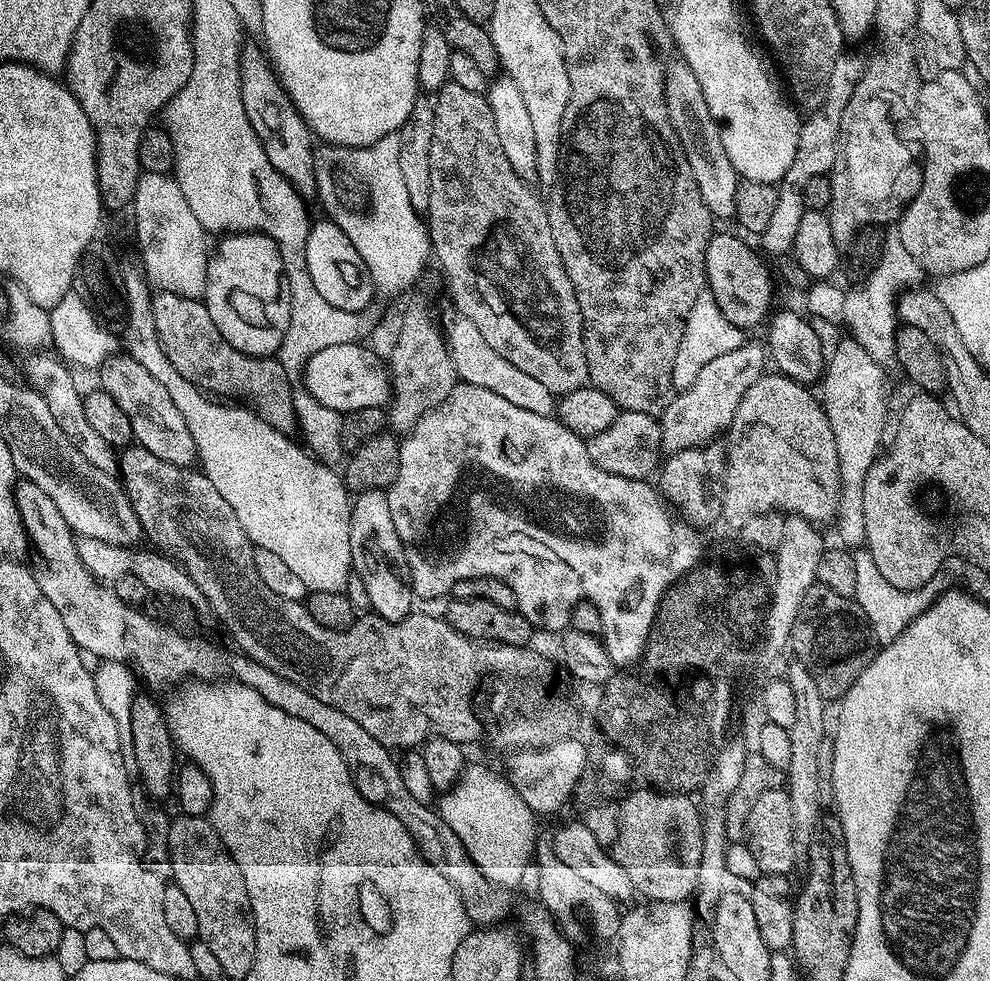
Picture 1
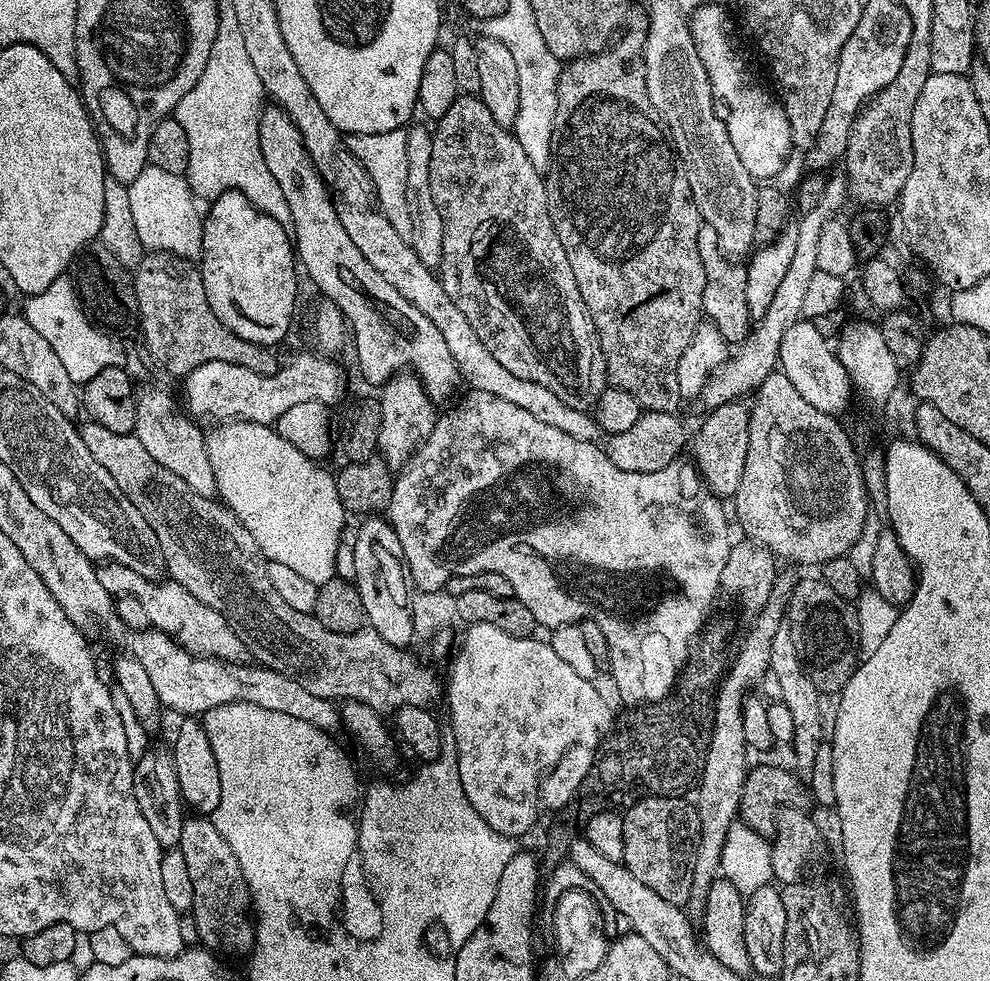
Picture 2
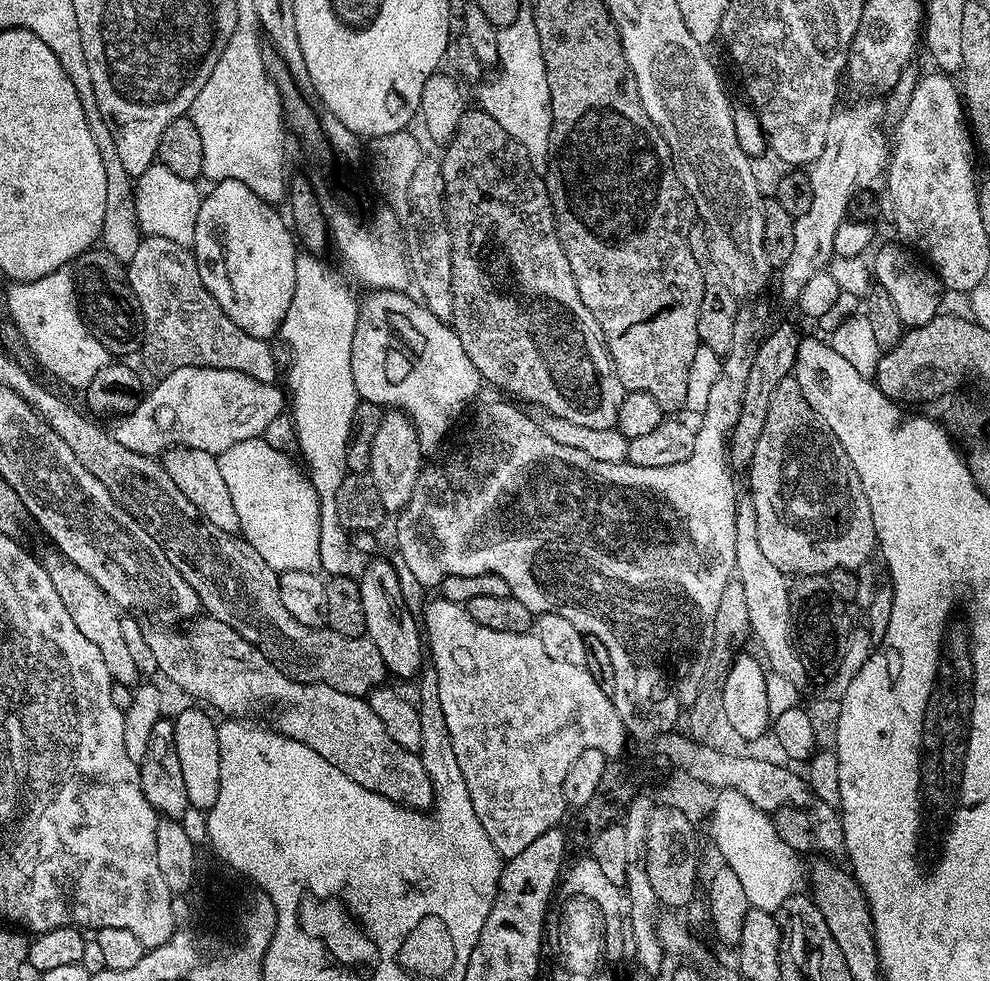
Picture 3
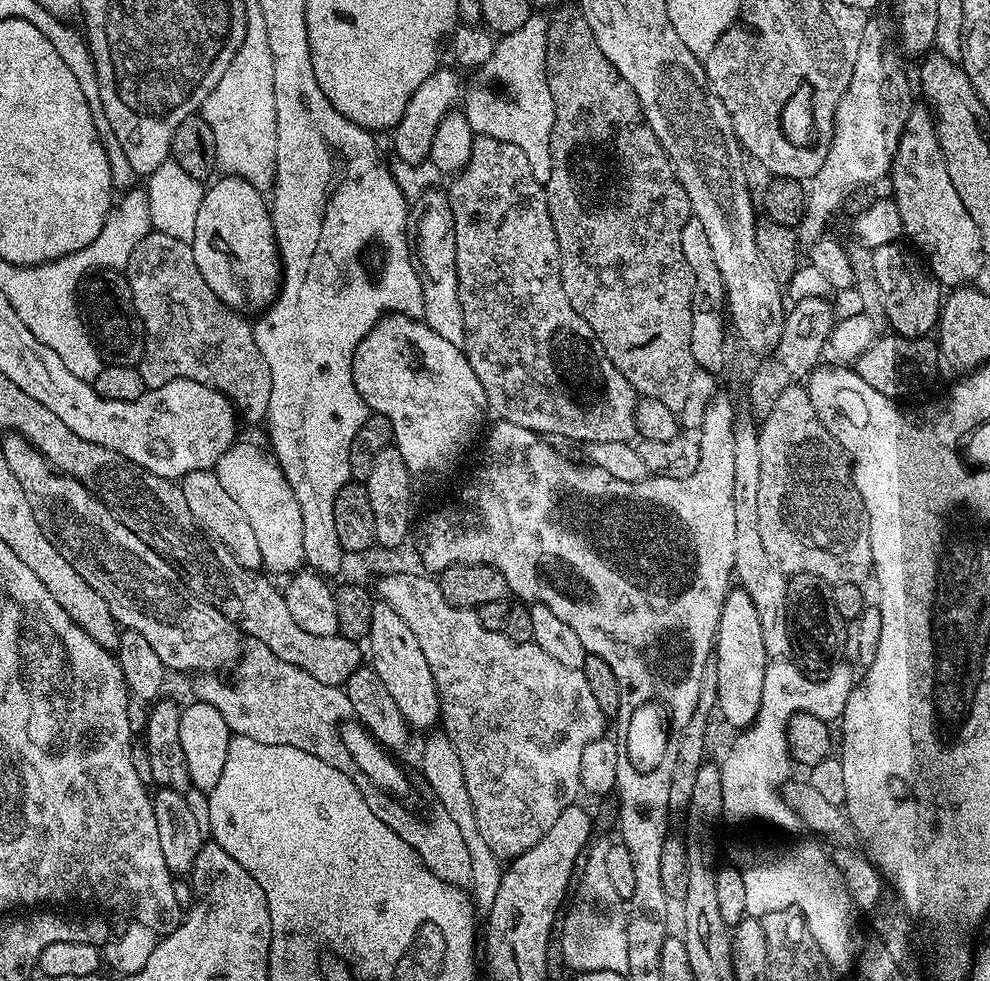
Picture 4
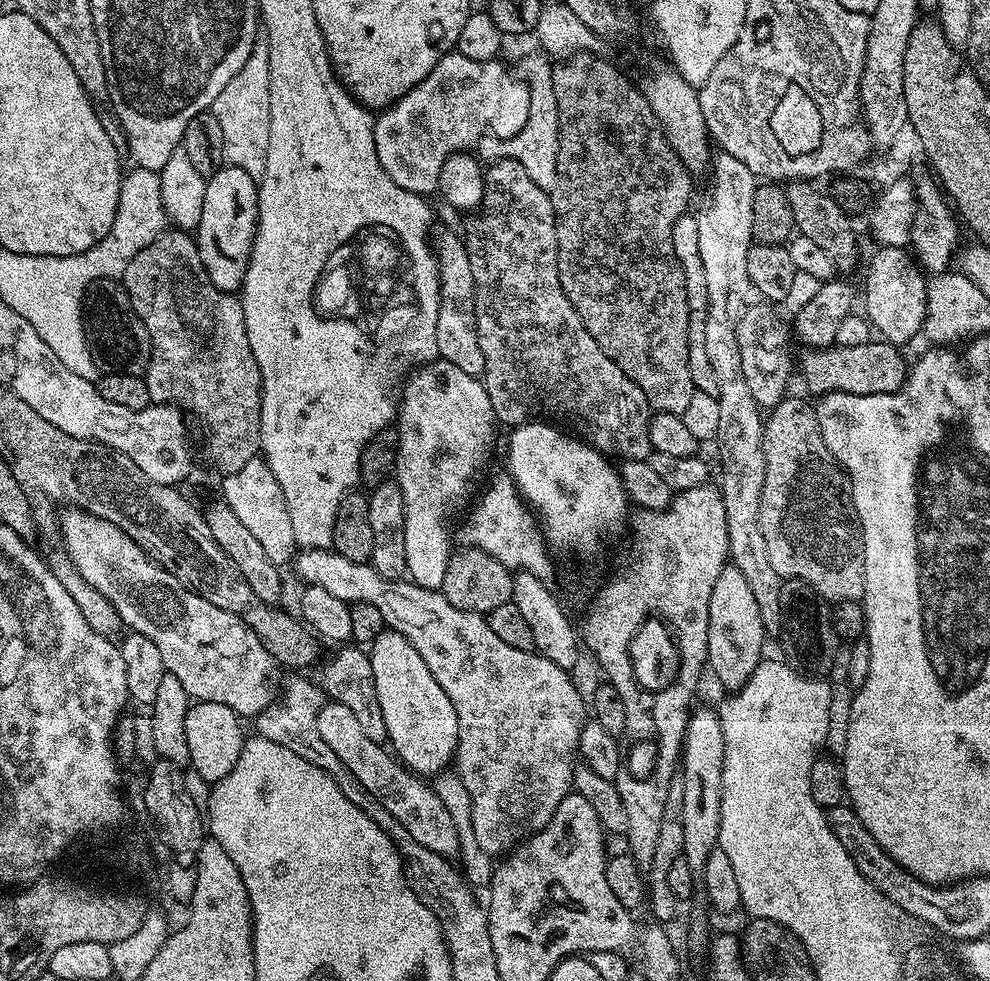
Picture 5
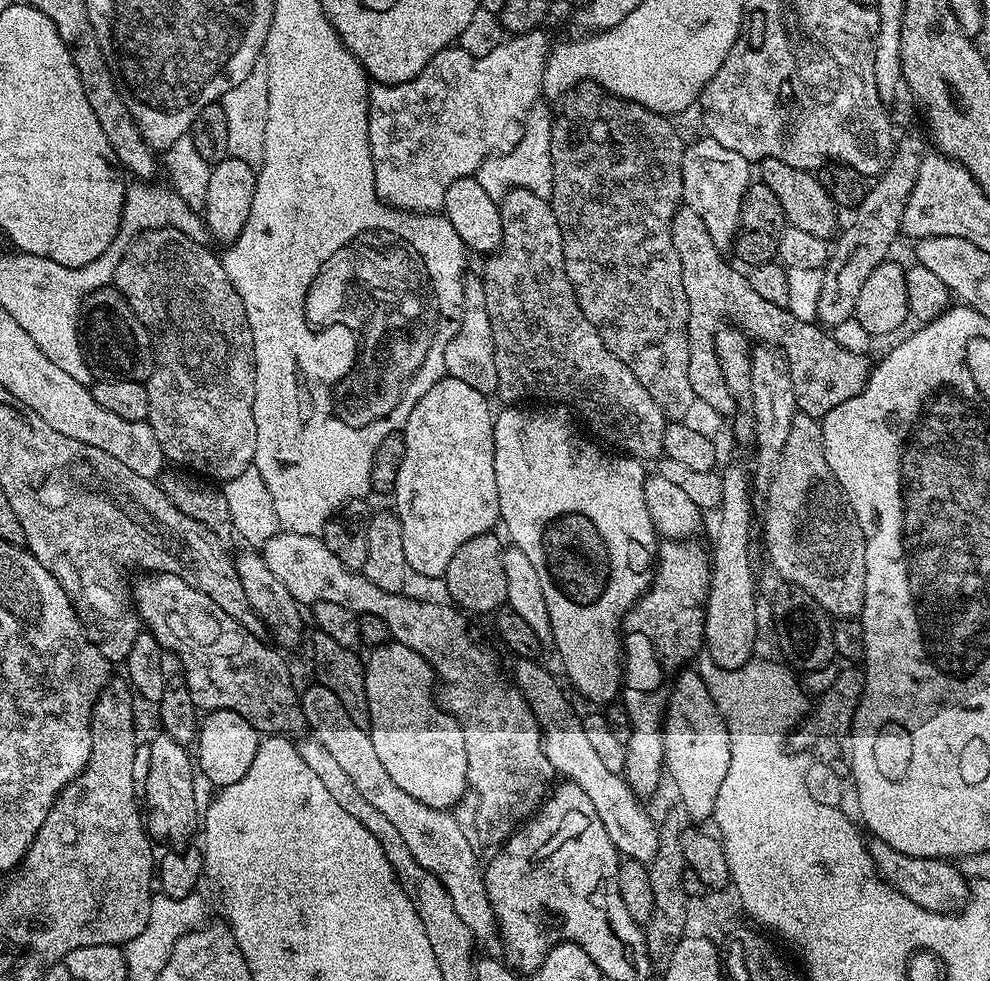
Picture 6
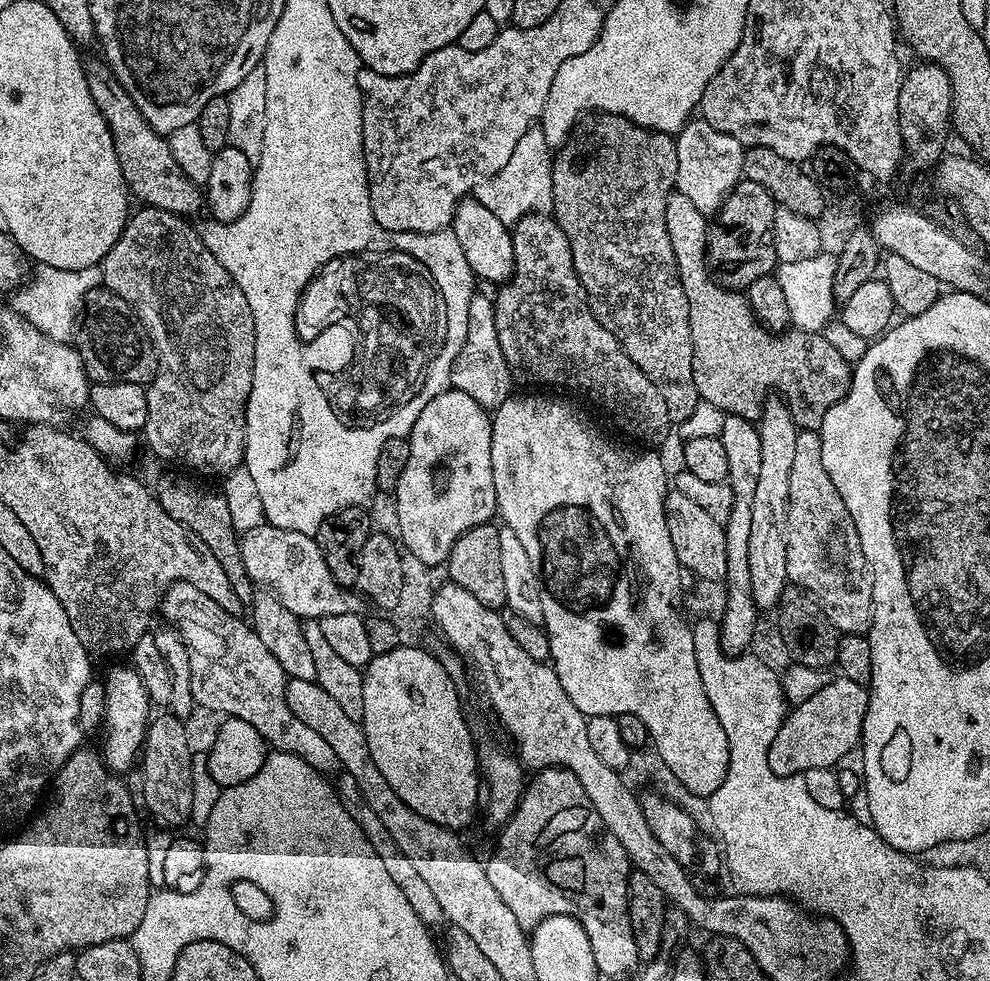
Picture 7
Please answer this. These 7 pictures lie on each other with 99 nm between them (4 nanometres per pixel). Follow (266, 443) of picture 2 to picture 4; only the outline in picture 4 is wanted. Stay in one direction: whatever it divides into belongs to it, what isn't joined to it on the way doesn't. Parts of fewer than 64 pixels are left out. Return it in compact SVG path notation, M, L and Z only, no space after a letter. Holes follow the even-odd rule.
M237 442L226 450L226 454L222 454L222 458L218 458L214 471L218 482L222 482L222 490L226 490L226 494L238 502L238 507L250 521L258 538L258 550L262 550L264 568L269 573L292 574L304 564L302 510L279 464L265 449L264 452L256 444Z

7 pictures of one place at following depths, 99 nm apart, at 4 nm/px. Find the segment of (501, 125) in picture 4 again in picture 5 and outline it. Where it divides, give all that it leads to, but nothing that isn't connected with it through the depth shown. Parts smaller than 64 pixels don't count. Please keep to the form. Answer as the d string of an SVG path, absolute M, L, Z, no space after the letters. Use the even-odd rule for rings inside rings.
M536 52L530 53L519 68L530 94L530 114L526 118L526 126L522 126L522 130L509 140L500 140L498 146L499 155L503 159L522 162L522 167L526 169L526 174L530 174L532 181L538 182L538 186L545 190L551 190L558 178L558 102L554 98L552 68L547 64L549 61L540 60L541 53Z

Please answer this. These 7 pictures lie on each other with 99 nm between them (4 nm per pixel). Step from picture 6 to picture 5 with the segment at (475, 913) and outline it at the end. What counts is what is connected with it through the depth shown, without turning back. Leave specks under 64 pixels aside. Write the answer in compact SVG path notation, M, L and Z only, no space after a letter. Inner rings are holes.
M326 702L318 714L318 732L326 746L338 754L346 770L350 770L350 774L354 774L354 778L358 778L358 782L362 782L362 786L366 786L366 790L406 826L406 837L411 843L426 846L426 850L434 850L439 856L455 857L462 837L460 829L454 826L450 810L446 810L443 795L437 789L435 792L427 779L409 772L385 745L370 739L347 706Z

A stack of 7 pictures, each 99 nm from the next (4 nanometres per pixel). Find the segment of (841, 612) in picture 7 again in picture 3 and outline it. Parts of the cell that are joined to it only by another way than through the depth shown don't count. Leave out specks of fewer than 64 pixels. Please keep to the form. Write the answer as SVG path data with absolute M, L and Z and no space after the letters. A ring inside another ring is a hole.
M794 378L778 382L774 398L770 398L766 426L762 426L746 475L747 491L754 502L754 518L758 518L758 543L766 558L774 562L778 570L796 578L823 576L836 568L858 569L873 559L872 552L874 556L878 545L866 490L862 490L862 482L850 462L850 454L846 454L830 426L814 414L810 402L802 398L802 386L798 386Z

